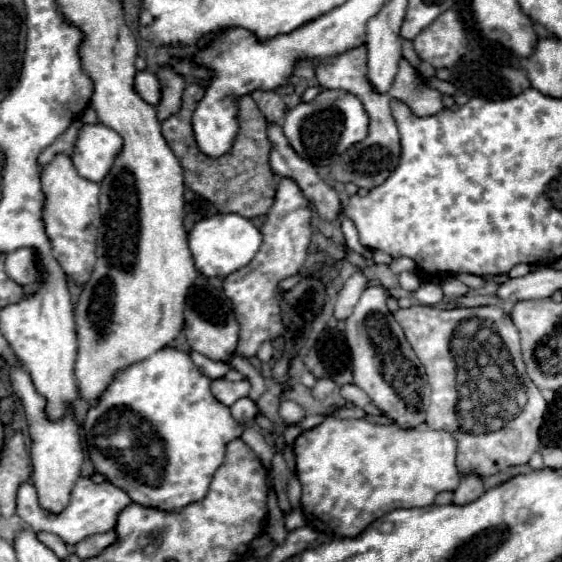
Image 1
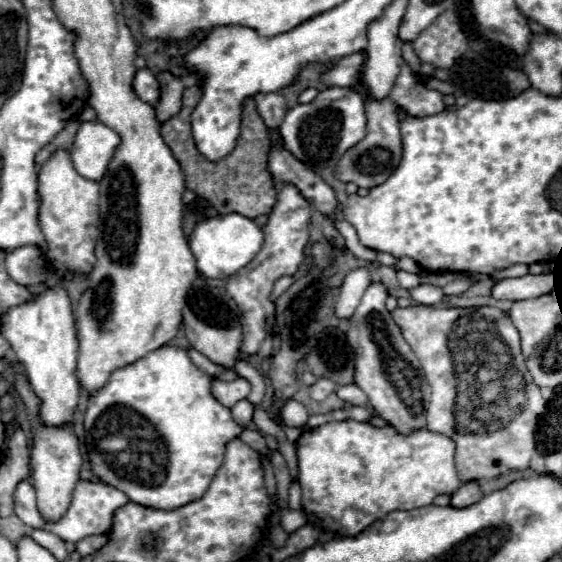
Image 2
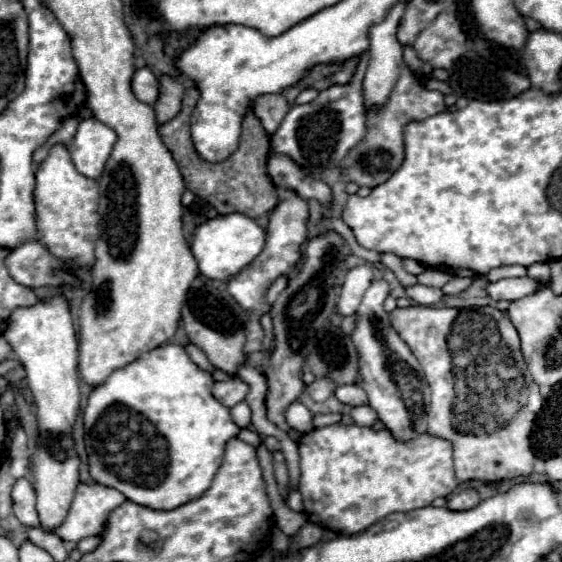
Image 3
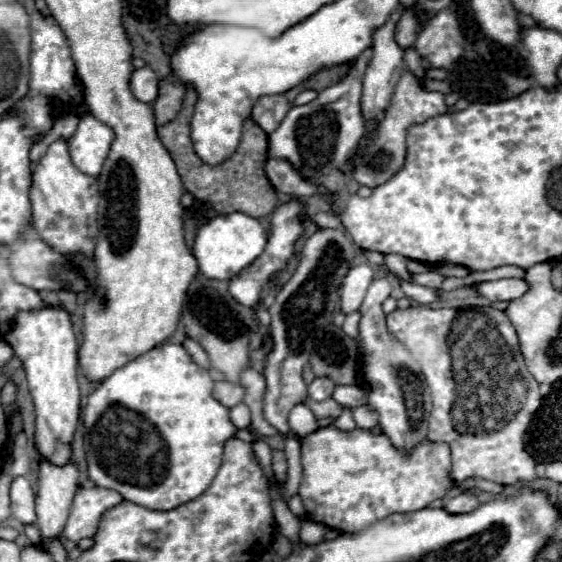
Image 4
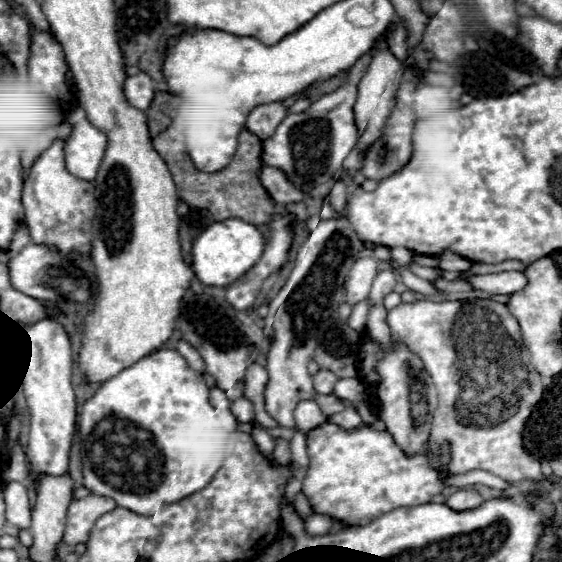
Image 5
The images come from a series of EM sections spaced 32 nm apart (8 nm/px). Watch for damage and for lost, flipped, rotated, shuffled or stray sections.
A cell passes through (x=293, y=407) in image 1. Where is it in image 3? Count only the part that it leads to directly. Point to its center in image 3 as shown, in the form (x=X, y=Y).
(x=299, y=418)

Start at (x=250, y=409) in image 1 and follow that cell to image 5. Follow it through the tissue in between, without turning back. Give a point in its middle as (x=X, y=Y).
(x=243, y=408)

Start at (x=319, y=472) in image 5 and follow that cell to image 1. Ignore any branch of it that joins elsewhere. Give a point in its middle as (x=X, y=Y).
(x=350, y=471)

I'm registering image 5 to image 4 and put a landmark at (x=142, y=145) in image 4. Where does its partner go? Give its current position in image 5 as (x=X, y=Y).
(x=138, y=152)

